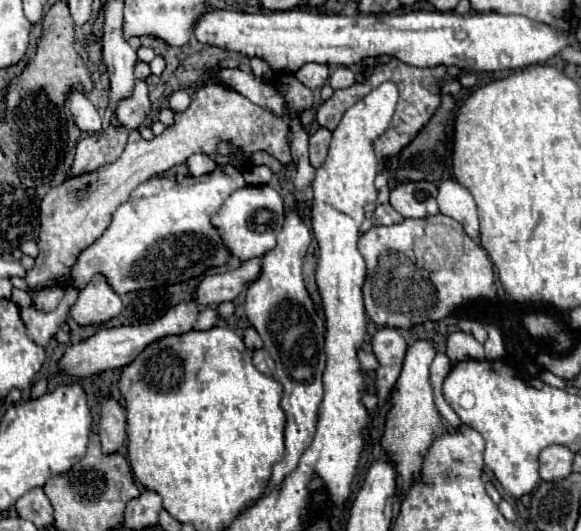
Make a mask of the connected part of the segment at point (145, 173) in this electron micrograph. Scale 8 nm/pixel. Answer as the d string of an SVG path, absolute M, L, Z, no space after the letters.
M293 75L279 77L275 81L275 89L285 99L285 115L269 113L265 107L251 103L247 97L223 83L207 83L195 93L191 105L185 111L173 113L173 125L167 127L159 137L145 141L139 131L131 131L127 147L115 163L99 167L97 171L85 173L81 177L65 179L63 185L51 189L41 201L39 257L35 259L35 267L27 271L25 277L29 283L33 307L43 313L55 311L71 281L71 269L79 253L103 235L111 223L113 211L125 203L129 193L145 179L151 179L153 175L159 175L173 165L185 163L185 159L193 153L205 153L215 161L223 161L215 155L215 147L221 139L227 139L233 145L245 149L245 155L253 151L269 151L283 165L291 163L287 123L289 119L299 117L303 111L311 109L313 91L299 83Z

